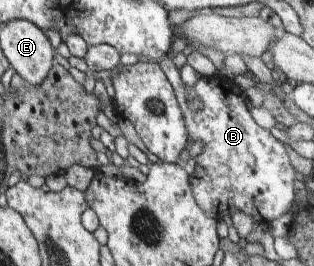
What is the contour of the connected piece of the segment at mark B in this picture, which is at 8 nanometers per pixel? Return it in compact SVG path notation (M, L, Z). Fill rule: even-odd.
M167 57L159 64L174 88L189 138L194 142L203 142L203 152L197 156L195 172L189 178L197 204L218 221L241 210L255 220L254 227L261 230L268 228L273 220L291 210L296 200L297 176L287 148L273 137L270 130L261 128L253 120L249 100L233 81L221 75L201 78L193 86L201 105L193 111L187 99L185 82L181 80L173 60Z

